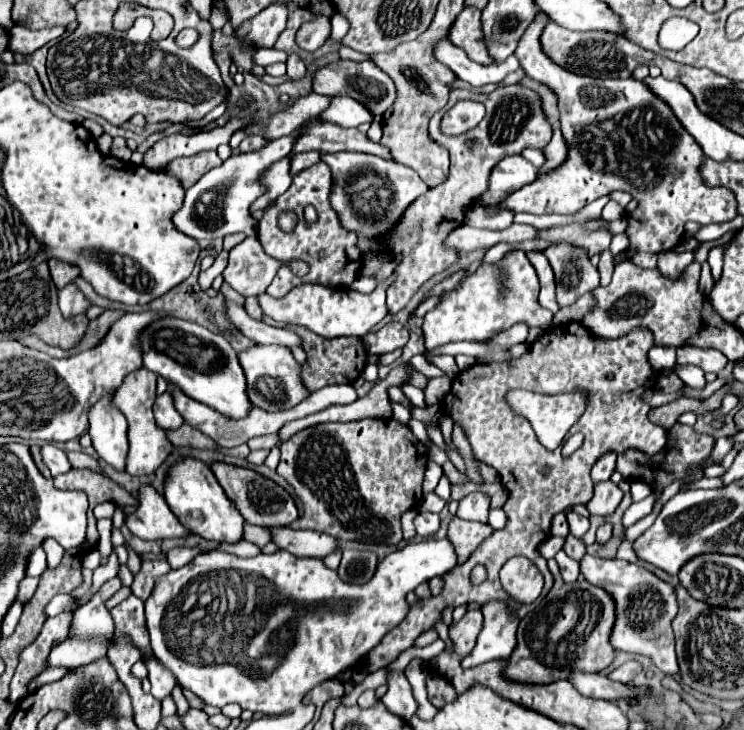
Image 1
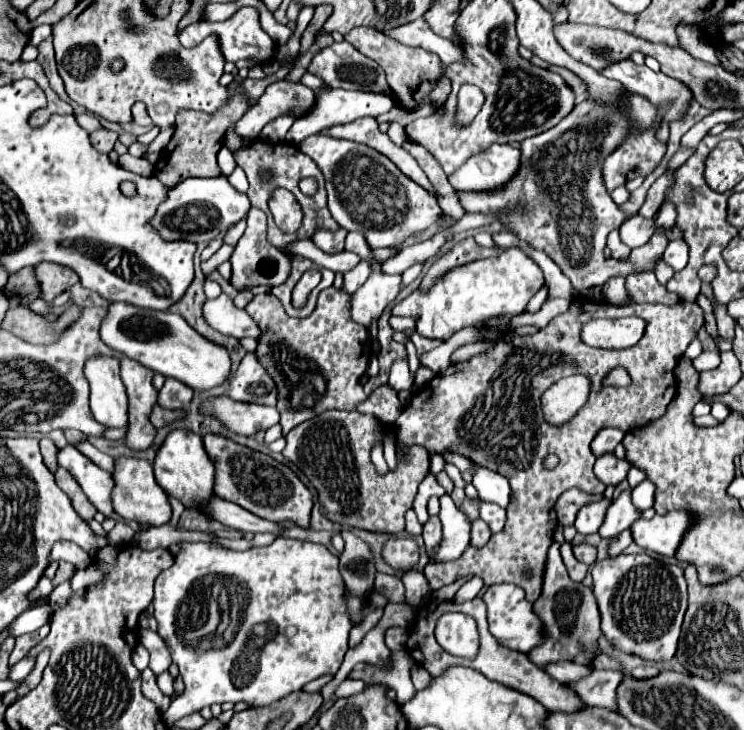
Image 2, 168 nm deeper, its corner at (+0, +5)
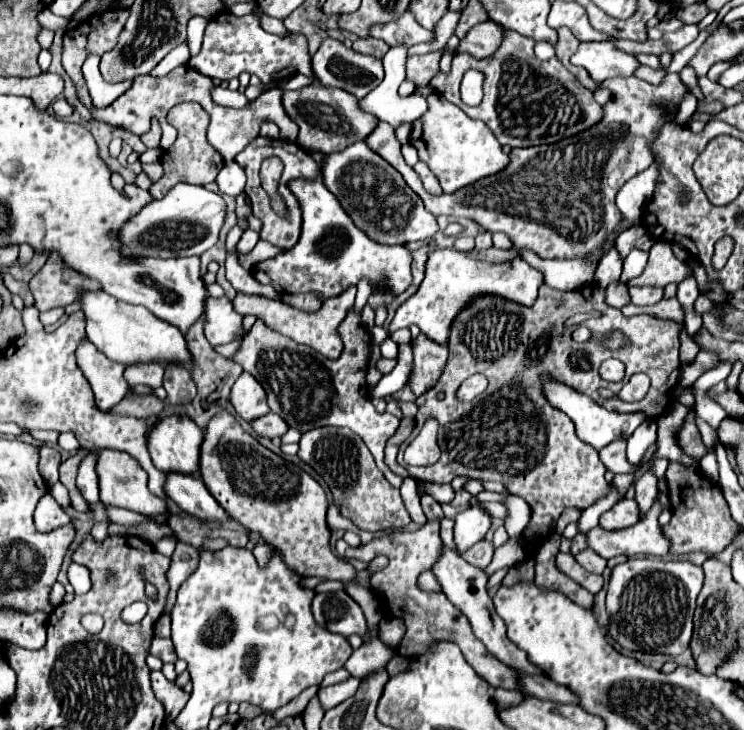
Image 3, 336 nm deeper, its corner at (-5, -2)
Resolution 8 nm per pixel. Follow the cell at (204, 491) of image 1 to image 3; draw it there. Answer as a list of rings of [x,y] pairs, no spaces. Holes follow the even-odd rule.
[[[167,416],[163,420],[157,420],[147,430],[147,448],[151,454],[153,464],[161,472],[185,472],[185,474],[197,474],[197,460],[199,460],[199,448],[203,440],[203,430],[189,420],[189,416]]]

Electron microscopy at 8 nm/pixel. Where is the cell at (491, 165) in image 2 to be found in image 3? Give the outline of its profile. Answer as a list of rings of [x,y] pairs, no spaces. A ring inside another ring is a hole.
[[[433,94],[429,96],[429,112],[413,122],[411,144],[419,152],[419,160],[429,166],[429,170],[437,176],[443,192],[455,192],[467,184],[473,184],[481,176],[491,176],[505,168],[509,156],[501,150],[501,144],[493,136],[493,132],[481,122],[469,118],[461,108],[449,104],[445,98]],[[425,142],[425,154],[421,154],[419,144]]]

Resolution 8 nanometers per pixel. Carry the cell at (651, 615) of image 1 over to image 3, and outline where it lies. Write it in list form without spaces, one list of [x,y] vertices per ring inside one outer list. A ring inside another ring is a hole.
[[[629,558],[627,562],[613,568],[607,586],[607,612],[609,612],[609,634],[625,650],[655,652],[679,656],[689,648],[693,634],[693,612],[695,600],[703,588],[703,568],[687,560],[657,560],[657,558]]]

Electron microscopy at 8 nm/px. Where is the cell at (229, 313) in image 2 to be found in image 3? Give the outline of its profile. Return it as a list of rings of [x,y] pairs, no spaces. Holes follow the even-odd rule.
[[[207,296],[203,330],[211,346],[237,340],[241,336],[241,320],[243,316],[233,310],[233,304],[227,296],[221,296],[221,298]]]

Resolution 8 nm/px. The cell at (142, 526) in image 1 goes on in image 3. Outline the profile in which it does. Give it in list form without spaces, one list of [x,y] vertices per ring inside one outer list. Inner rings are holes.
[[[111,448],[97,450],[95,472],[99,476],[99,490],[101,490],[101,502],[103,504],[121,506],[121,508],[135,510],[135,512],[147,514],[147,516],[167,514],[167,504],[161,498],[157,498],[155,494],[149,492],[149,488],[147,488],[147,474],[139,466],[139,462],[133,456],[129,456],[127,452],[111,450]]]

